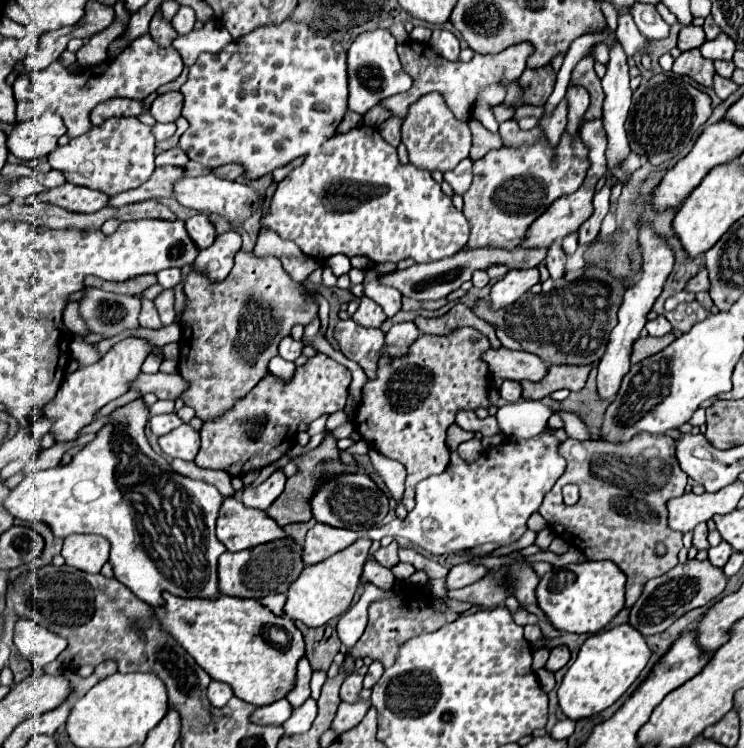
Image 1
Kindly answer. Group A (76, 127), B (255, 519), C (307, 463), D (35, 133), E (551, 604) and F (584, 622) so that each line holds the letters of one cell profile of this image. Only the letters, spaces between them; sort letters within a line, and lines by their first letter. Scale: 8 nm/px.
A
B
C
D
E F

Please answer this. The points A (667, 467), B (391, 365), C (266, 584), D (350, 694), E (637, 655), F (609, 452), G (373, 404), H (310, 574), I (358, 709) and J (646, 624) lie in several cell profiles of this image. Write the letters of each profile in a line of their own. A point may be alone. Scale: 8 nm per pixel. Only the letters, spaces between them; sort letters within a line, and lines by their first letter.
A F
B G
C
D
E
H
I
J

